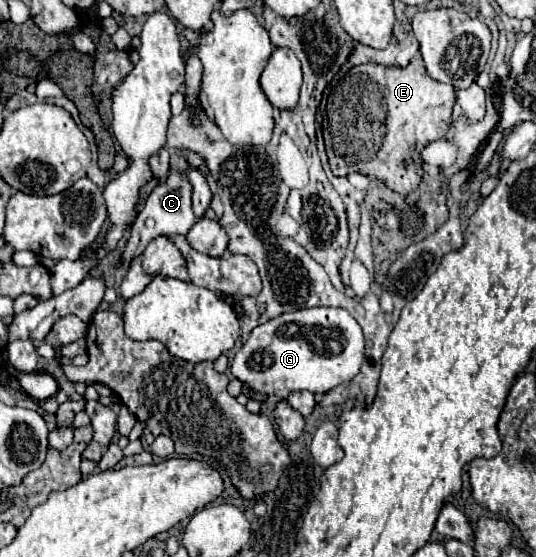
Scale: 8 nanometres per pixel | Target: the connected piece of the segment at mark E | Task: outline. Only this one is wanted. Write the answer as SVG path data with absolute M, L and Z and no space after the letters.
M420 53L404 69L382 67L376 63L352 67L332 89L322 119L322 133L324 133L324 143L326 143L326 153L328 153L332 173L336 177L346 177L348 171L356 171L382 181L384 185L388 185L392 191L400 195L412 193L420 185L424 175L420 151L428 143L446 137L448 125L452 123L454 103L456 103L454 87L448 83L434 81L426 73Z

